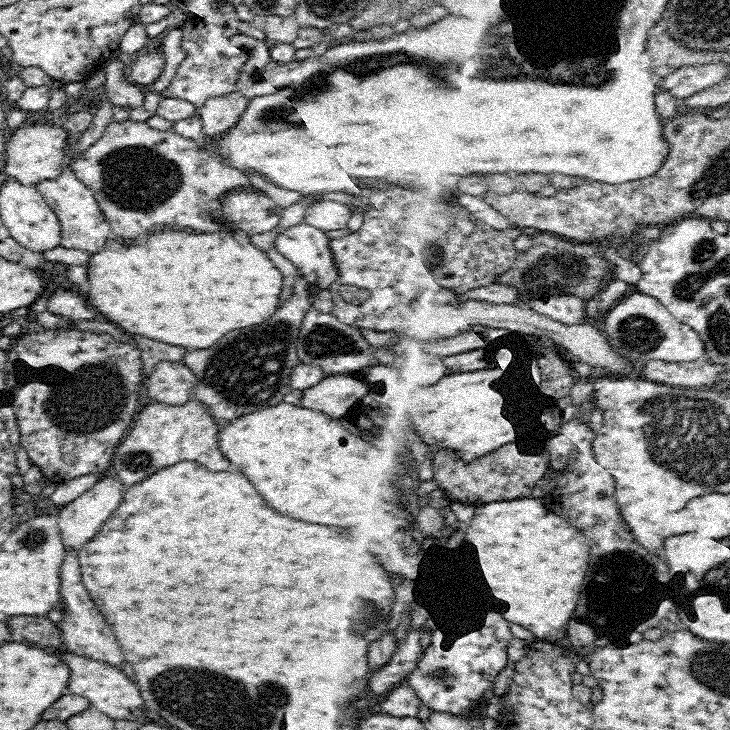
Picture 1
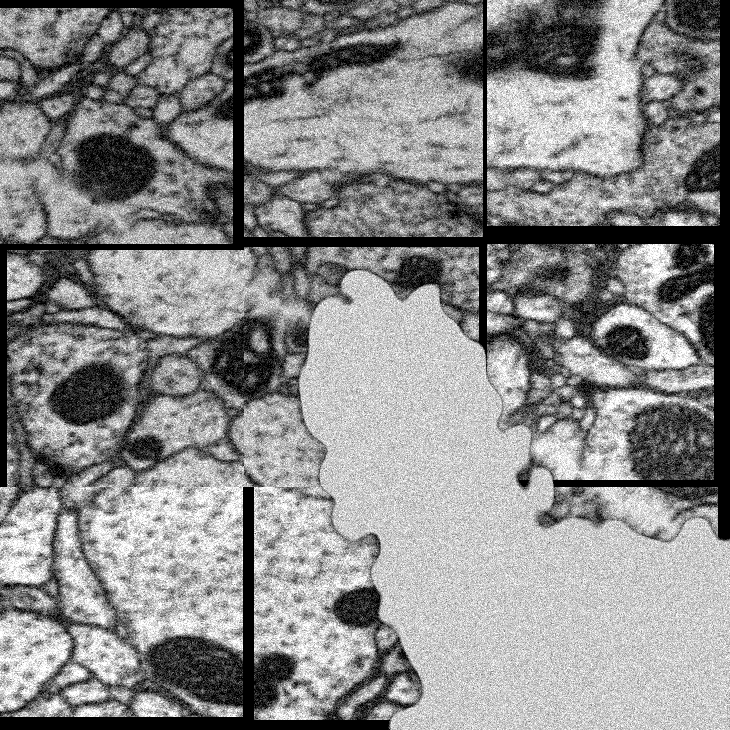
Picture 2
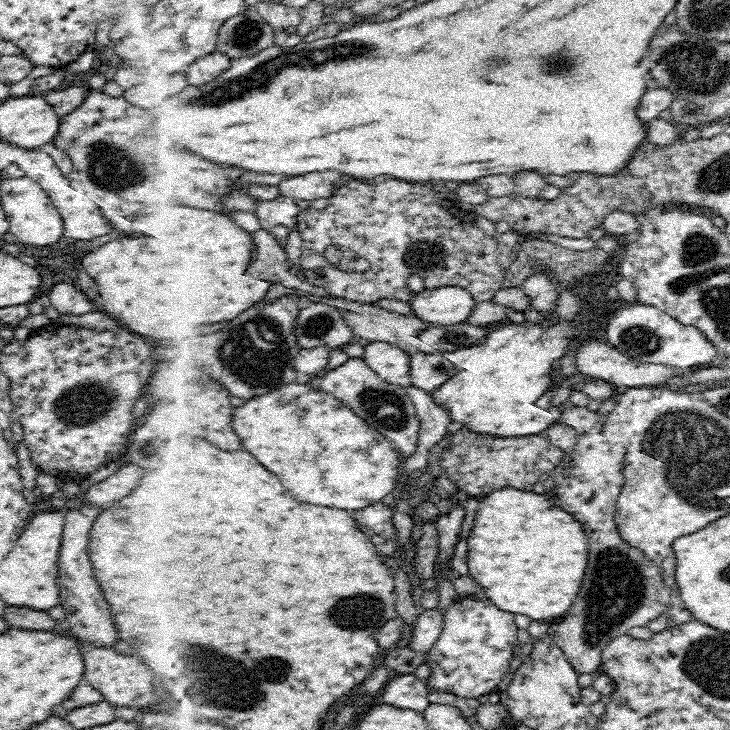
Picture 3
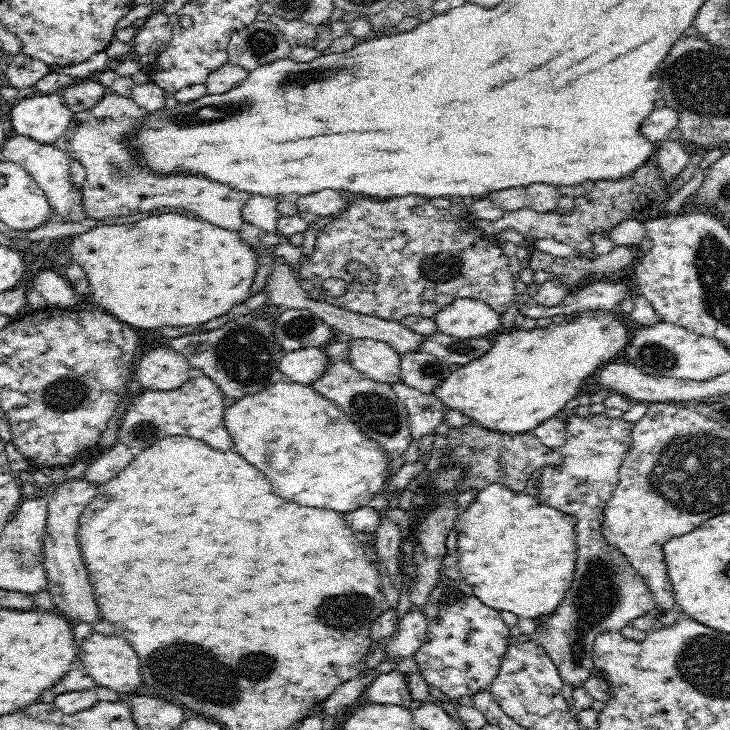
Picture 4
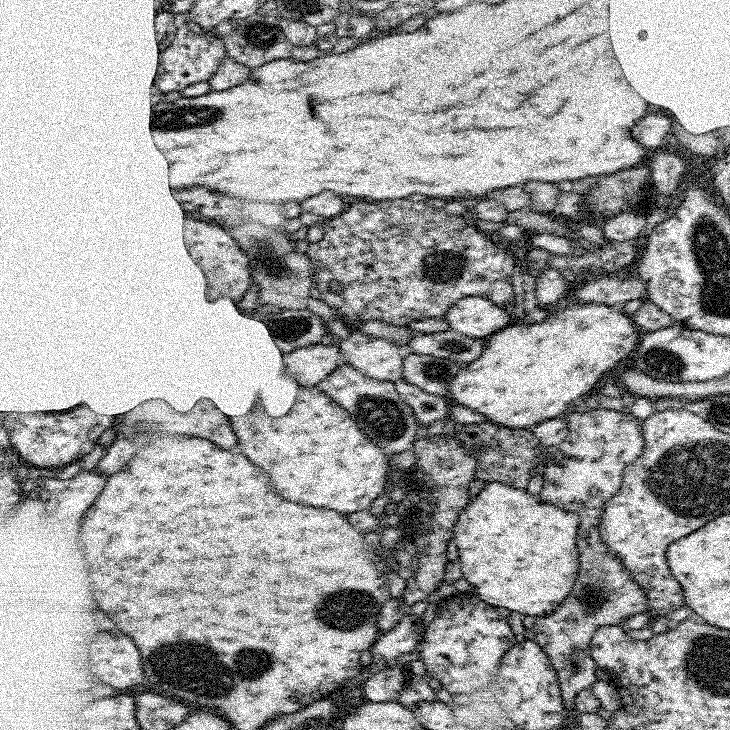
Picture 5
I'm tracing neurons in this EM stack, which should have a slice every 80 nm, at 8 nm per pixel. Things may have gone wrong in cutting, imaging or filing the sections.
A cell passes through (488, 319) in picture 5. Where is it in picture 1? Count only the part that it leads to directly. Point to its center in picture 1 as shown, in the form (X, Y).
(452, 320)

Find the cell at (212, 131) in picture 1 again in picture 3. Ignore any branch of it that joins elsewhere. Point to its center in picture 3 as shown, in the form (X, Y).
(206, 69)

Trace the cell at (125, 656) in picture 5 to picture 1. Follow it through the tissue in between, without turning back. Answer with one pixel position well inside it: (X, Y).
(113, 693)

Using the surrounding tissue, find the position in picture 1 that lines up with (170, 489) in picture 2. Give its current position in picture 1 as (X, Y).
(172, 517)

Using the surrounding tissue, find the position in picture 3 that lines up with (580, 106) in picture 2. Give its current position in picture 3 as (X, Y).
(584, 113)

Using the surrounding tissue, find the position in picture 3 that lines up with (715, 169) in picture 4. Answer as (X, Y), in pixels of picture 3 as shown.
(702, 155)

